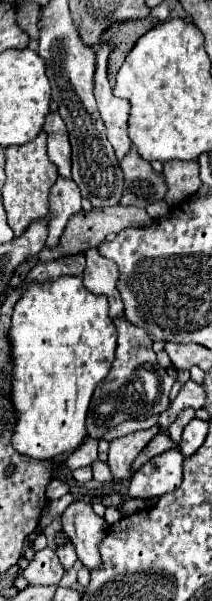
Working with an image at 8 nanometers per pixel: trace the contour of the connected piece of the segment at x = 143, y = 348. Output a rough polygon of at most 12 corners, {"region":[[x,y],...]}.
{"region":[[113,319],[119,339],[97,385],[89,437],[169,409],[173,377],[145,329]]}

